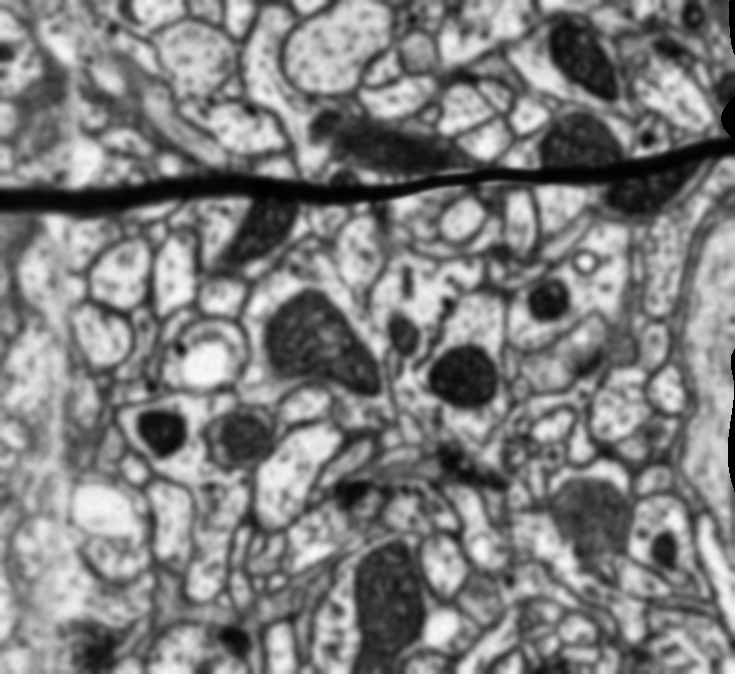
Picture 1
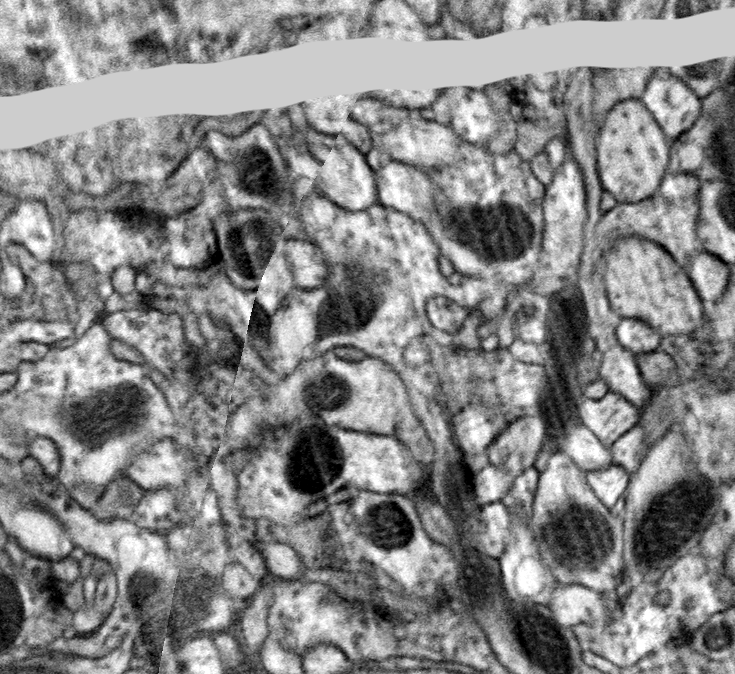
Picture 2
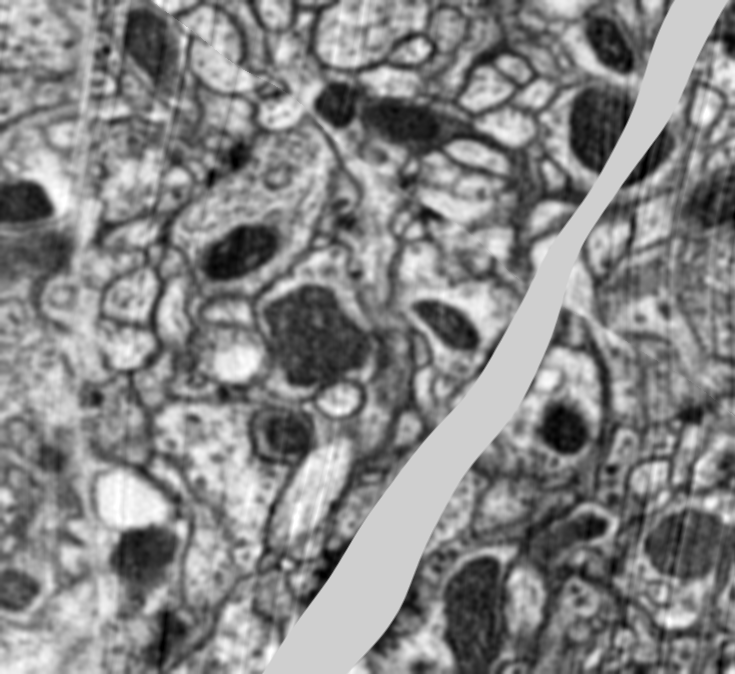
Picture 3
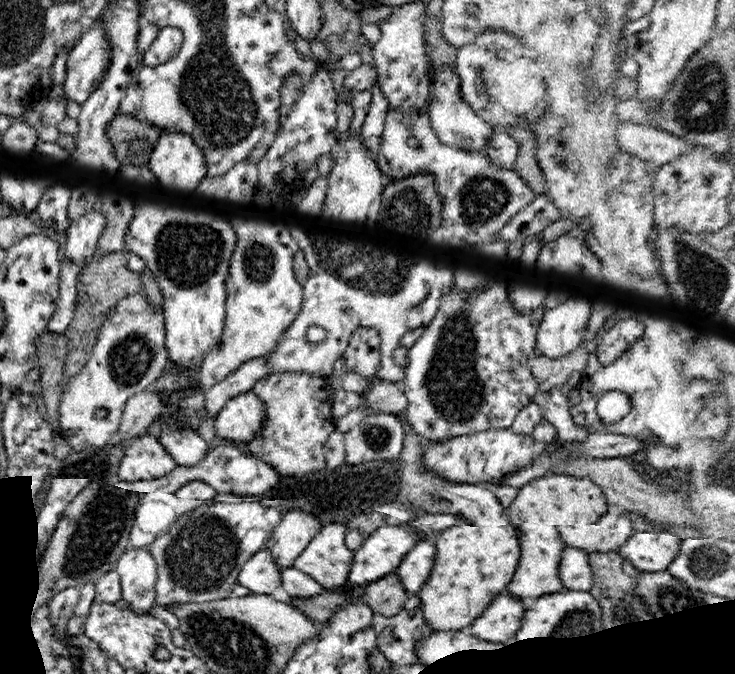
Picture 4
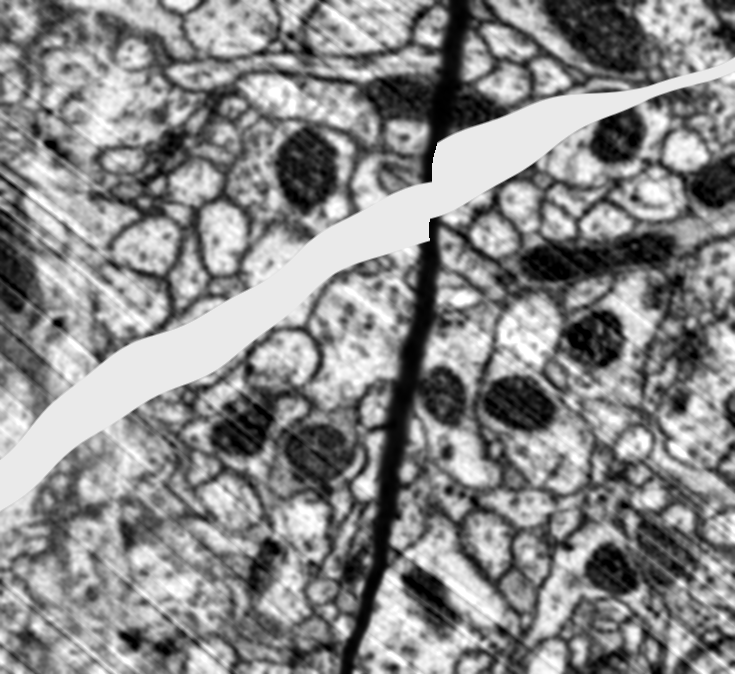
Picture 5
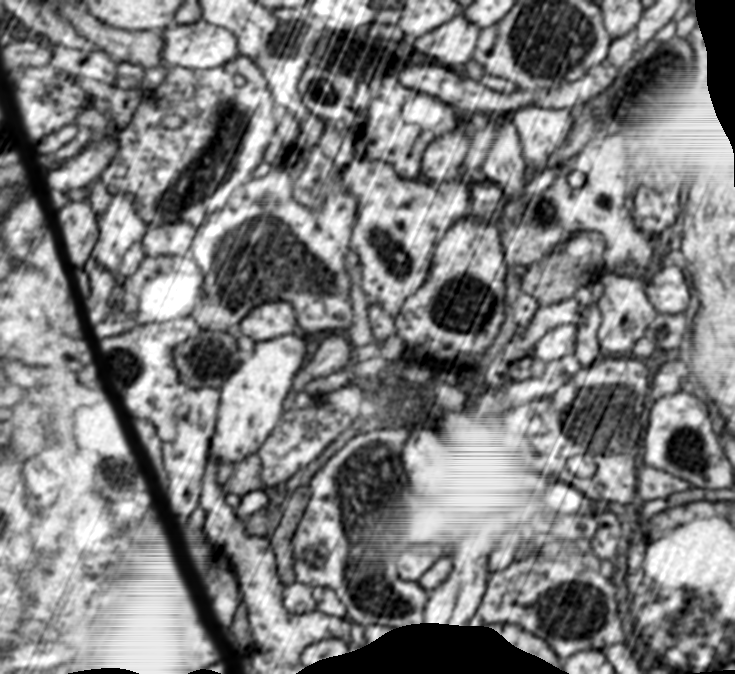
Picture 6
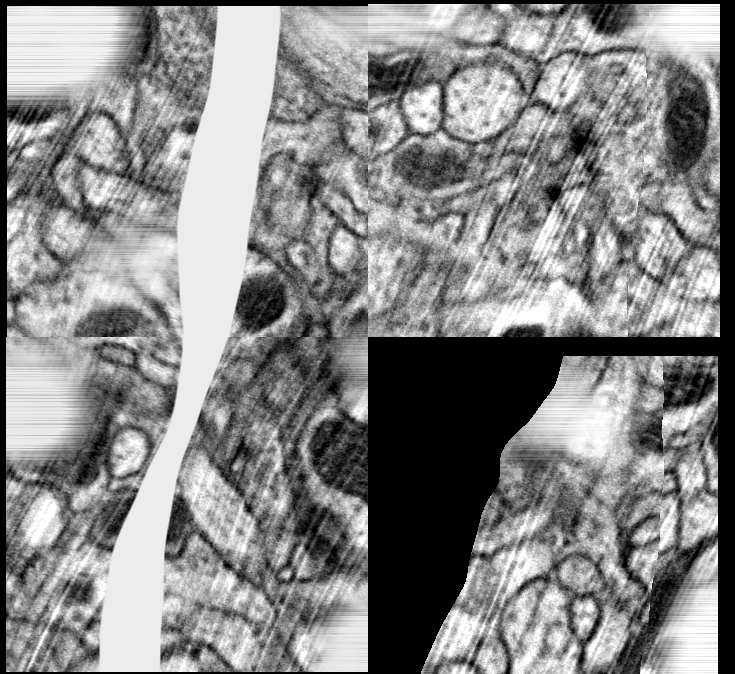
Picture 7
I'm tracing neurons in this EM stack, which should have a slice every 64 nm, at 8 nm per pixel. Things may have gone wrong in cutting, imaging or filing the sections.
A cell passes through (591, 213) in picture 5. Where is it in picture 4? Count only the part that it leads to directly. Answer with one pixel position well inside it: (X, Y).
(144, 458)

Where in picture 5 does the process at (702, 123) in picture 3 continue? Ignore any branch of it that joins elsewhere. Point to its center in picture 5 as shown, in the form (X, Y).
(685, 151)

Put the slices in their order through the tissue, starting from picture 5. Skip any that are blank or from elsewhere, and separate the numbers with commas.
5, 2, 4, 1, 6, 7, 3

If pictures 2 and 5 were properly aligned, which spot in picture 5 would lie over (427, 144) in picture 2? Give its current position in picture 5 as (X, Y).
(220, 239)

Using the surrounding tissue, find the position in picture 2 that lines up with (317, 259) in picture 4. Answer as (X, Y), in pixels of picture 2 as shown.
(345, 334)

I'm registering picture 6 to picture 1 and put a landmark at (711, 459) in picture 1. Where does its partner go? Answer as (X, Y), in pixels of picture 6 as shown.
(724, 350)

